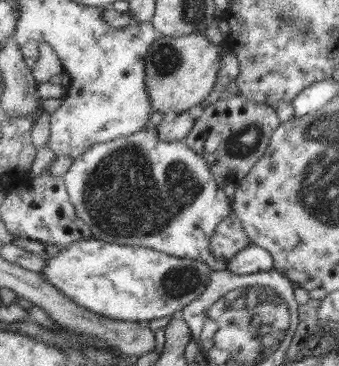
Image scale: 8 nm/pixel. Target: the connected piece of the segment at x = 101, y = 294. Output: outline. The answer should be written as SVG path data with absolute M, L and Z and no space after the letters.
M91 237L74 241L53 257L46 258L46 266L41 275L46 282L82 308L114 320L140 322L168 315L173 317L180 313L186 305L205 291L211 272L210 267L201 260L170 256L145 246L117 245Z

